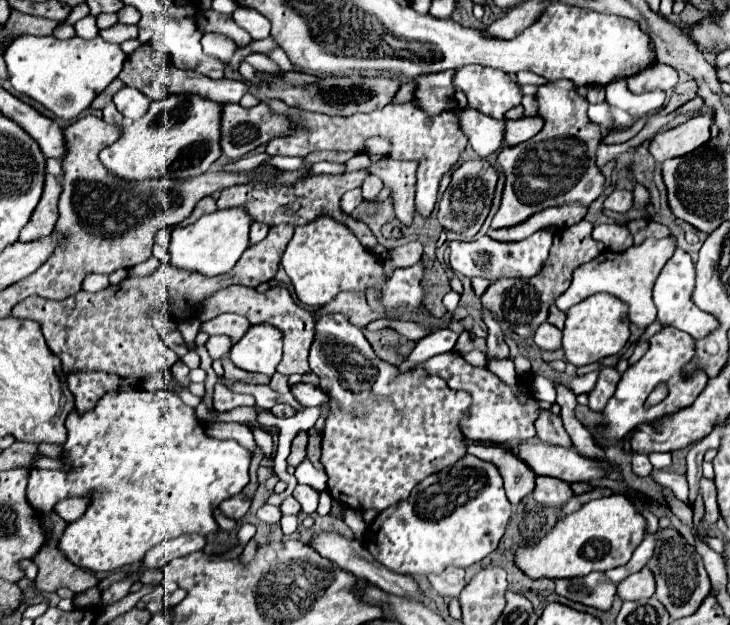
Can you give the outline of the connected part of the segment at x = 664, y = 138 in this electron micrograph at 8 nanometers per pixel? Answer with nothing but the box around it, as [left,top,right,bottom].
[649,114,713,164]

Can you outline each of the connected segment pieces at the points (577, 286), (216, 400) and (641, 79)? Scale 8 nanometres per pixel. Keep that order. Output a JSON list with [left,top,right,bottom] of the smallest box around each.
[[555,238,675,328],[213,384,255,412],[627,64,677,92]]

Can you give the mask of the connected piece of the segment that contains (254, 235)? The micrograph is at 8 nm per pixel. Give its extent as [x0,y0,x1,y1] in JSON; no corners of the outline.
[249,222,269,244]

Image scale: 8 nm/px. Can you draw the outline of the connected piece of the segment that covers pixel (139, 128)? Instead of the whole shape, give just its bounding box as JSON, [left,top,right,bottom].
[99,94,221,182]

